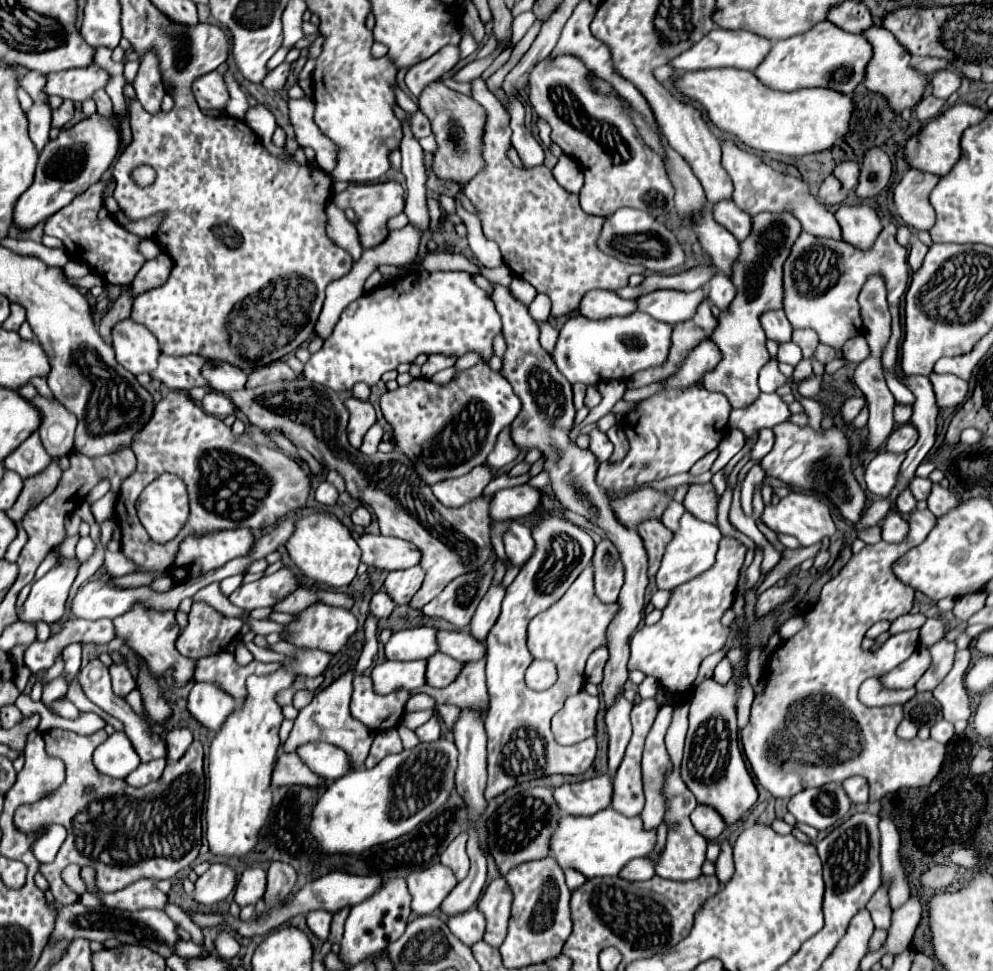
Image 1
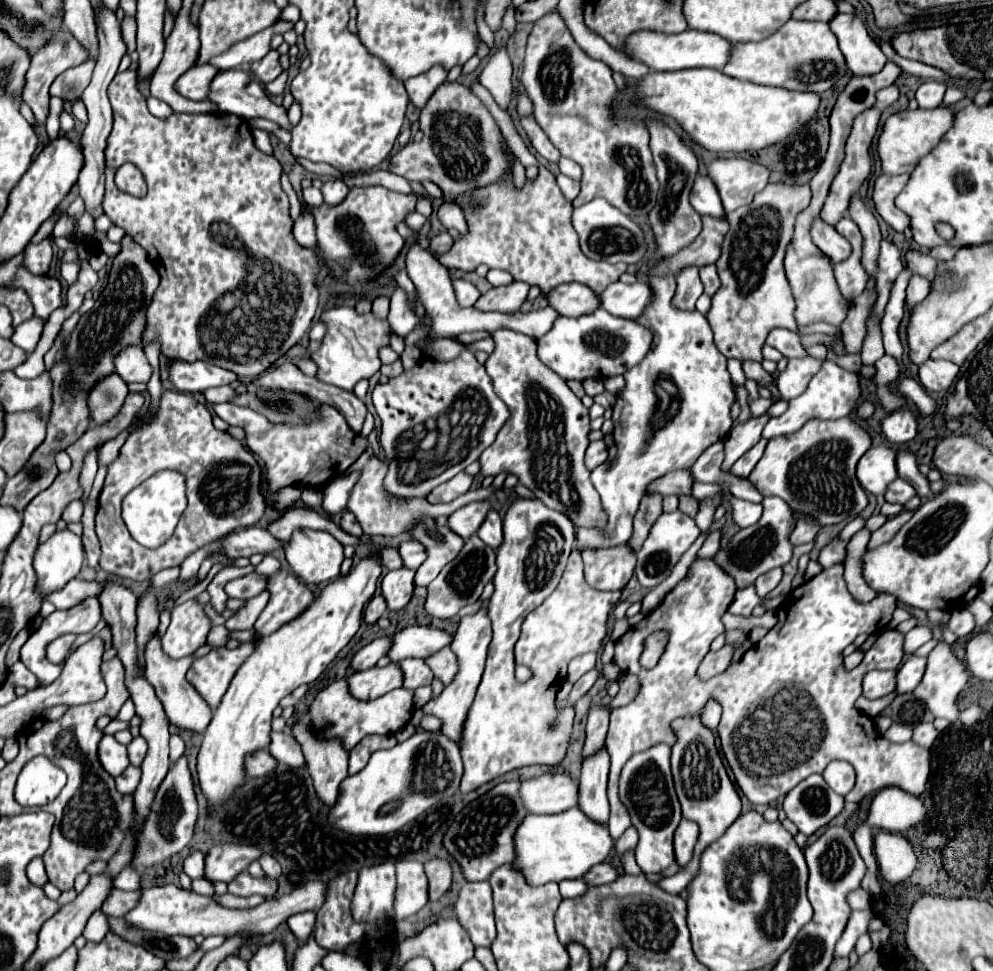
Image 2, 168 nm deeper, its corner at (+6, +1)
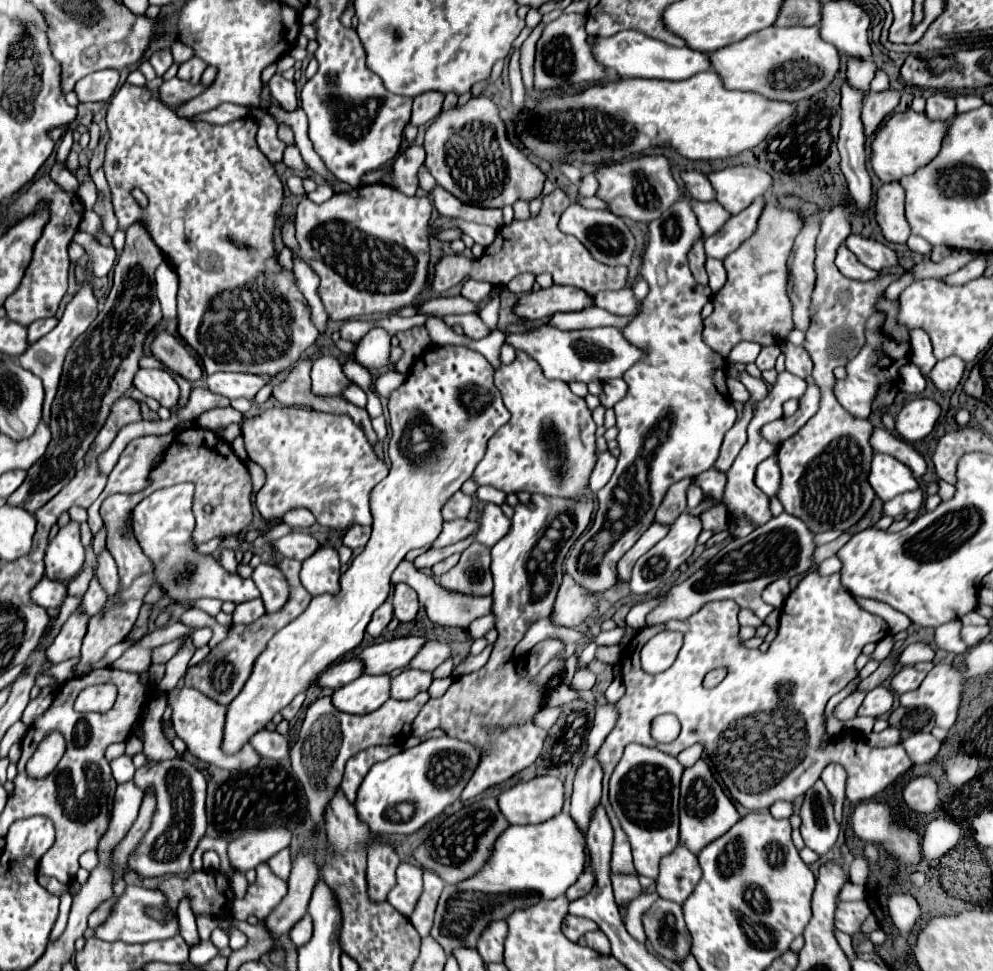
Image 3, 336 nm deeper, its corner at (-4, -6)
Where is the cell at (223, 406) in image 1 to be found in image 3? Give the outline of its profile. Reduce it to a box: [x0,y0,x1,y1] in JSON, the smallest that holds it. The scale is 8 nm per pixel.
[242,406,388,530]

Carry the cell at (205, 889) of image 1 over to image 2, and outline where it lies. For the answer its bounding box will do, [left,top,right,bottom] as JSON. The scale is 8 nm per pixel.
[204,843,262,883]

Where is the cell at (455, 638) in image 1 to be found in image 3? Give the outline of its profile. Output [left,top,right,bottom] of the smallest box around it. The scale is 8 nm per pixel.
[356,636,426,674]

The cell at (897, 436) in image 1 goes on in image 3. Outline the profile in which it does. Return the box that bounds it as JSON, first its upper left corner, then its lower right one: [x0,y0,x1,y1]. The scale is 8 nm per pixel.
[896,398,940,442]

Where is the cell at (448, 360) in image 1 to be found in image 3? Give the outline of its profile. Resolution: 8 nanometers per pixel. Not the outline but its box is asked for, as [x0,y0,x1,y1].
[506,324,642,382]

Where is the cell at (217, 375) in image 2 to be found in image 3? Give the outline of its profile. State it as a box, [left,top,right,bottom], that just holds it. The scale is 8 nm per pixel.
[206,372,272,400]

